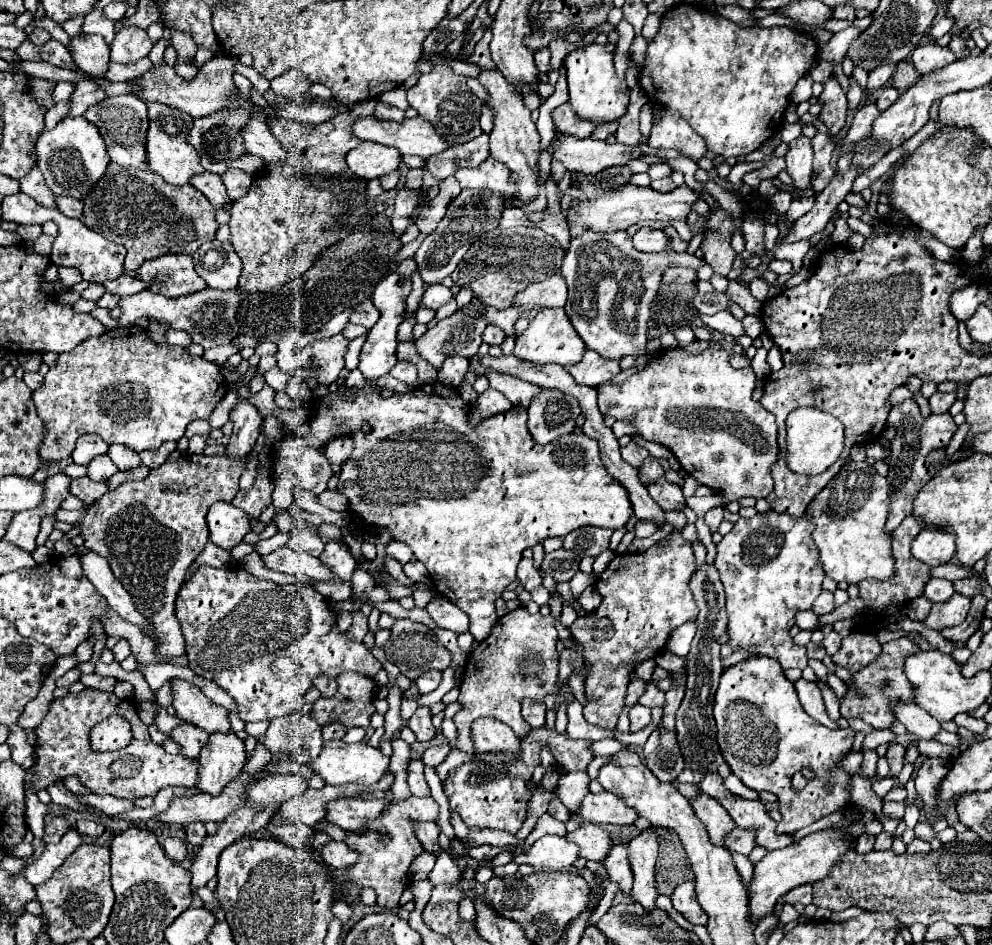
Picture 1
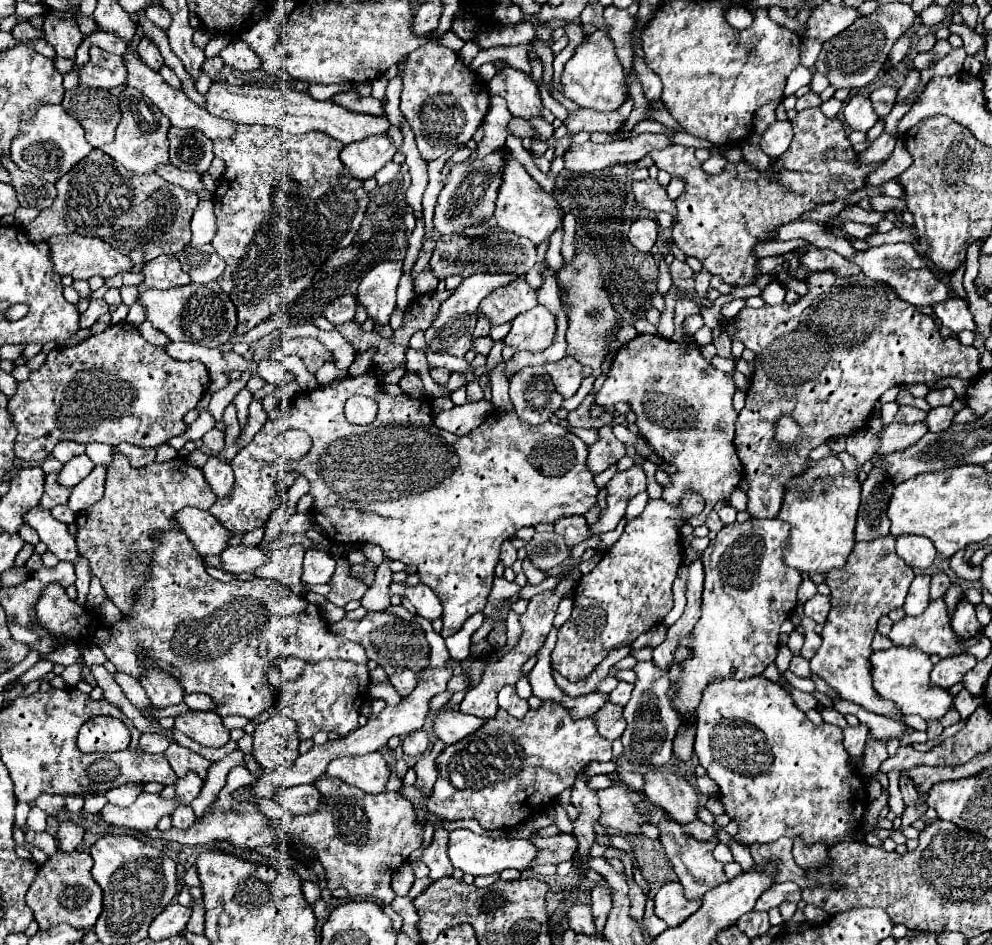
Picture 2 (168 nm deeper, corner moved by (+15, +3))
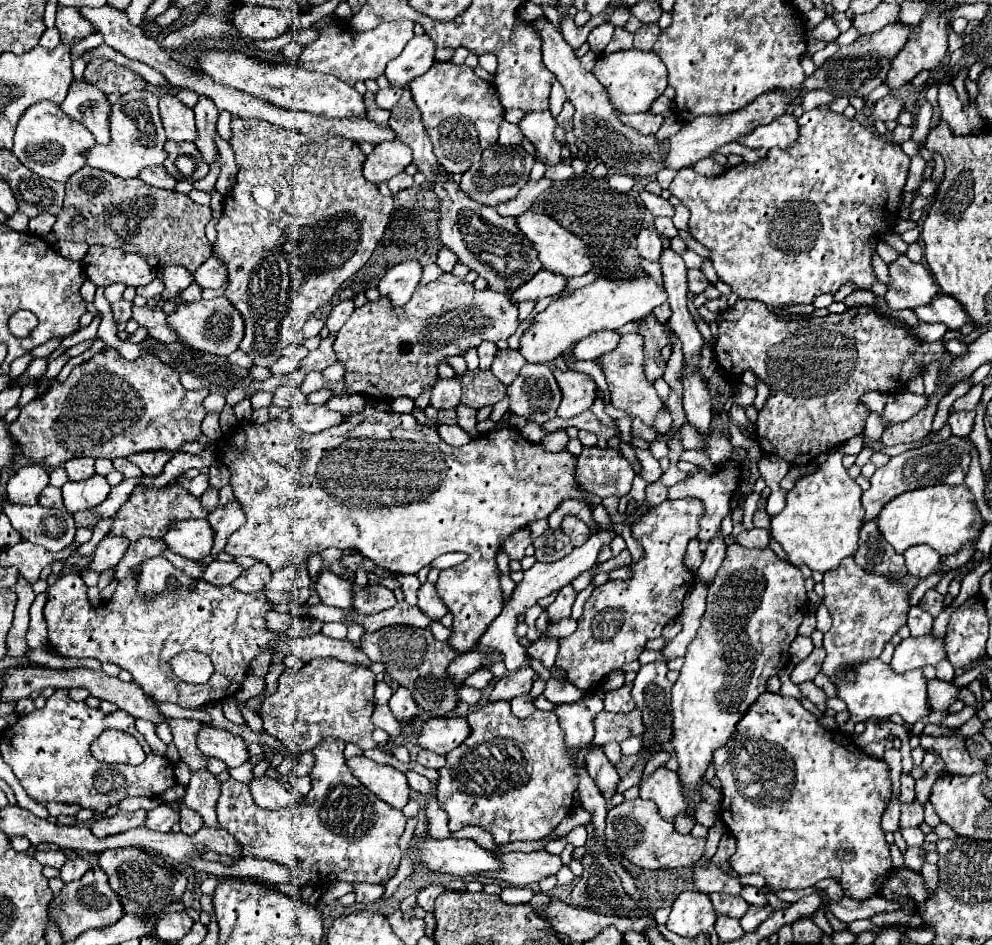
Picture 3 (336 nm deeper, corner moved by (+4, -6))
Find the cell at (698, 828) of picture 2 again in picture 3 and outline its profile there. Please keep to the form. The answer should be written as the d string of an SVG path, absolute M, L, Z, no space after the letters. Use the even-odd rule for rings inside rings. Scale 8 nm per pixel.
M634 799L612 807L606 815L606 847L620 861L628 859L640 869L674 869L690 867L704 853L704 839L692 835L680 835L672 829L672 823L662 819L652 801Z

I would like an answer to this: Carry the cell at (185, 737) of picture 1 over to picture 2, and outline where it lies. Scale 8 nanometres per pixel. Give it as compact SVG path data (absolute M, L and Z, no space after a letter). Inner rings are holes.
M177 742L169 744L169 748L165 750L165 758L177 776L185 776L189 770L193 770L193 772L201 774L201 778L205 778L207 768L211 766L211 762L207 762L203 756L191 752L189 748L185 748Z

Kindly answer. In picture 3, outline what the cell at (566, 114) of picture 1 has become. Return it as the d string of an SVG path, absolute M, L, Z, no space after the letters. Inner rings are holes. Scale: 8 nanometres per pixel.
M634 113L634 115L620 115L620 119L624 119L624 123L636 127L642 135L650 135L656 133L662 123L664 117L662 115L650 115L650 113Z

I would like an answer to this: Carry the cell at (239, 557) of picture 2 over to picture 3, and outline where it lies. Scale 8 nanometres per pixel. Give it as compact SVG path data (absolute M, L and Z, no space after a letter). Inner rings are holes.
M216 561L216 563L210 563L210 565L202 571L202 577L200 577L200 579L206 581L206 583L210 583L210 585L224 587L224 585L230 585L240 573L242 573L242 567L240 567L240 565Z

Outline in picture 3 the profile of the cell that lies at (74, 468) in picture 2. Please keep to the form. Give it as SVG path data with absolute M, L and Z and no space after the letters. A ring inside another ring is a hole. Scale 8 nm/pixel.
M92 475L92 479L84 479L84 481L76 481L76 483L68 481L62 487L64 507L68 509L68 513L92 509L108 497L110 489L112 489L110 483L102 475Z

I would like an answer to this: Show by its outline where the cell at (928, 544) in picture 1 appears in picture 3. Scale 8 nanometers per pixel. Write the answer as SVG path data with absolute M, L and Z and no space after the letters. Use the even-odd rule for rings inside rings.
M914 545L904 553L908 573L914 577L928 577L940 567L940 555L928 545Z

